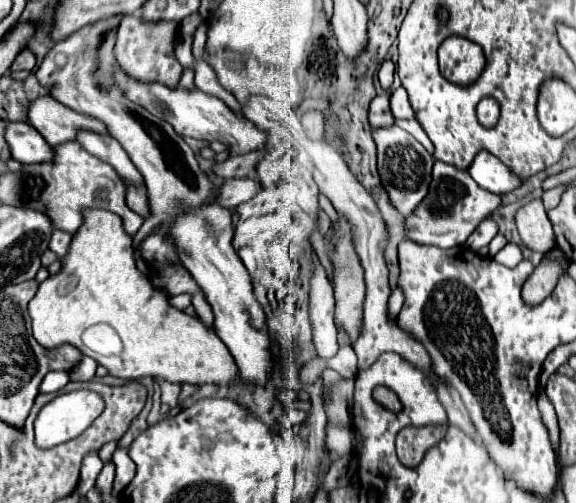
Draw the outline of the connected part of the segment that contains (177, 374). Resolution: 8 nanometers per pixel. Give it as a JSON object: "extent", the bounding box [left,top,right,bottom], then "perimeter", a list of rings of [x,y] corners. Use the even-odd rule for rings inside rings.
{"extent":[28,209,238,385],"perimeter":[[[82,209],[84,225],[74,233],[74,241],[66,251],[66,257],[60,259],[62,269],[58,275],[48,277],[40,283],[40,289],[32,297],[28,305],[28,313],[32,317],[32,331],[36,341],[54,349],[60,345],[74,345],[84,355],[92,357],[98,365],[106,367],[110,375],[134,381],[140,377],[160,377],[170,383],[224,383],[230,385],[236,379],[238,367],[230,357],[226,345],[222,345],[220,337],[210,331],[198,317],[190,317],[184,311],[174,309],[168,303],[168,297],[158,291],[146,275],[136,269],[136,261],[132,255],[132,237],[122,229],[122,221],[116,213],[104,209]],[[92,325],[110,325],[116,335],[122,339],[122,351],[104,355],[86,345],[86,329]]]}

